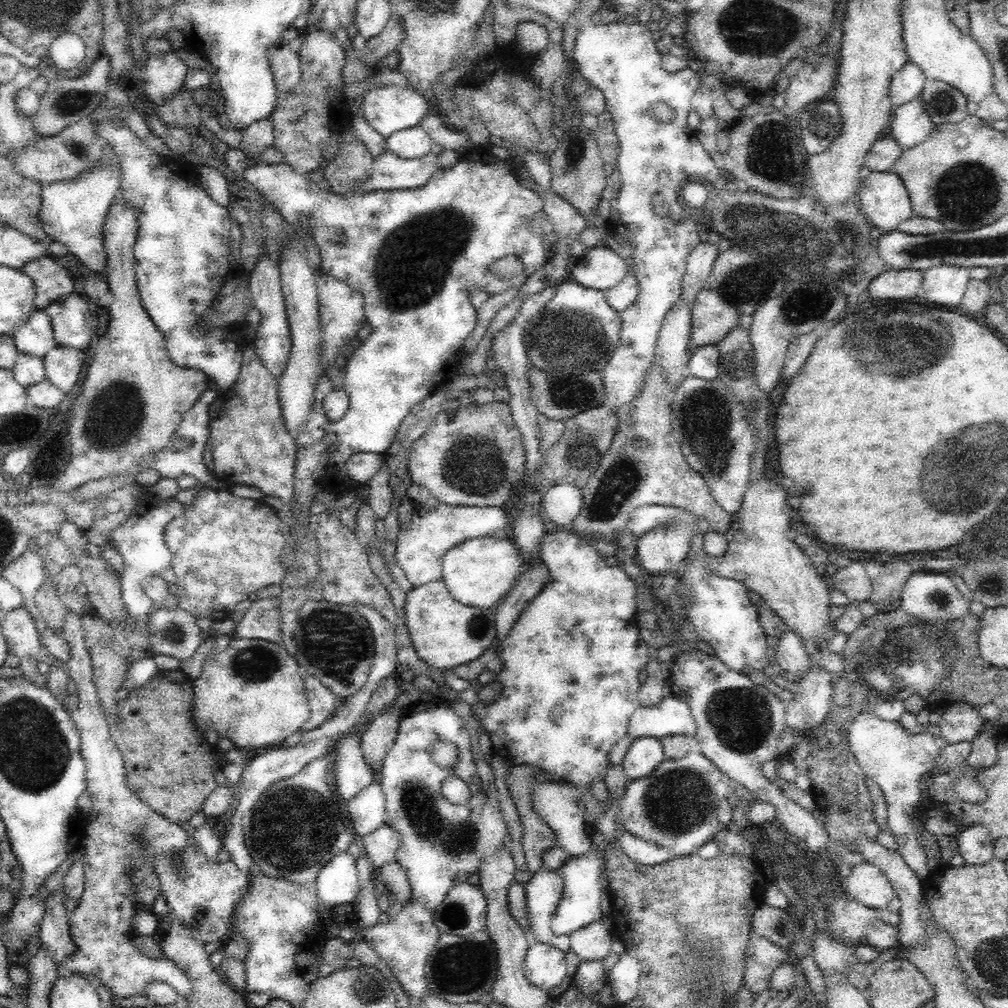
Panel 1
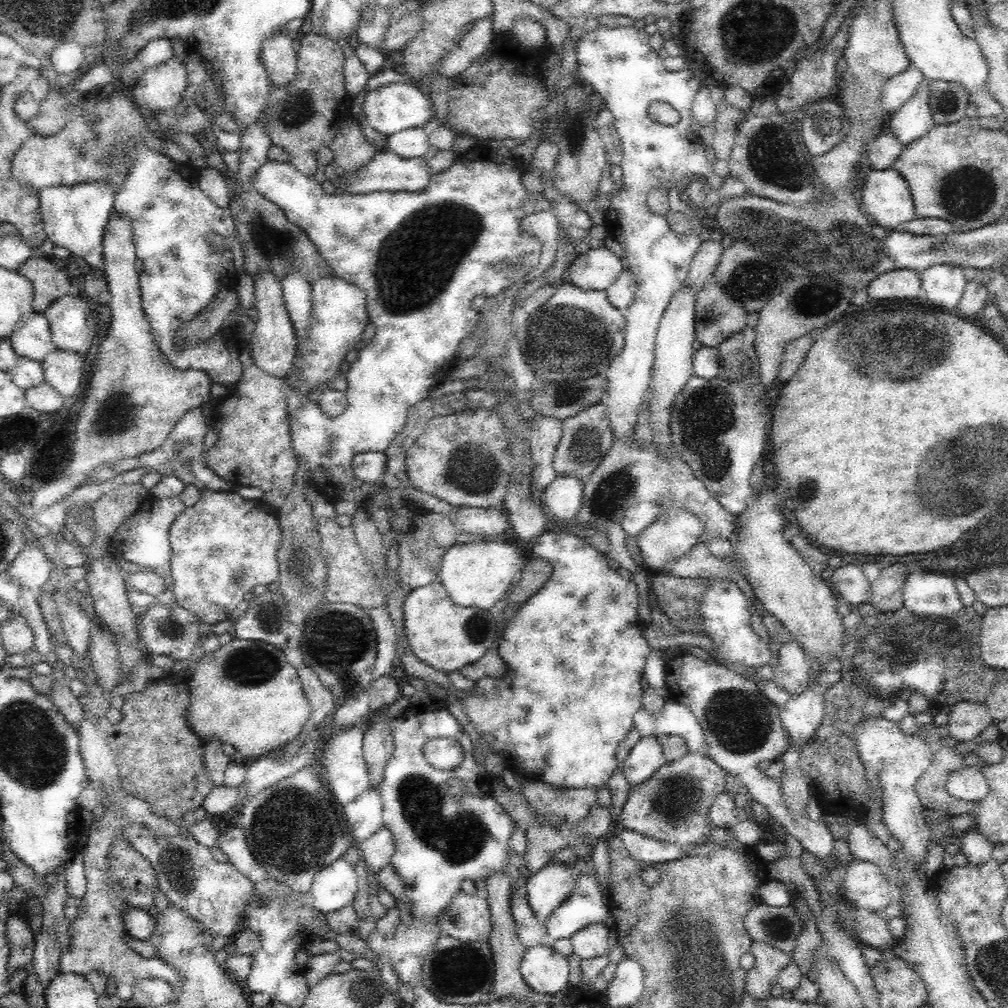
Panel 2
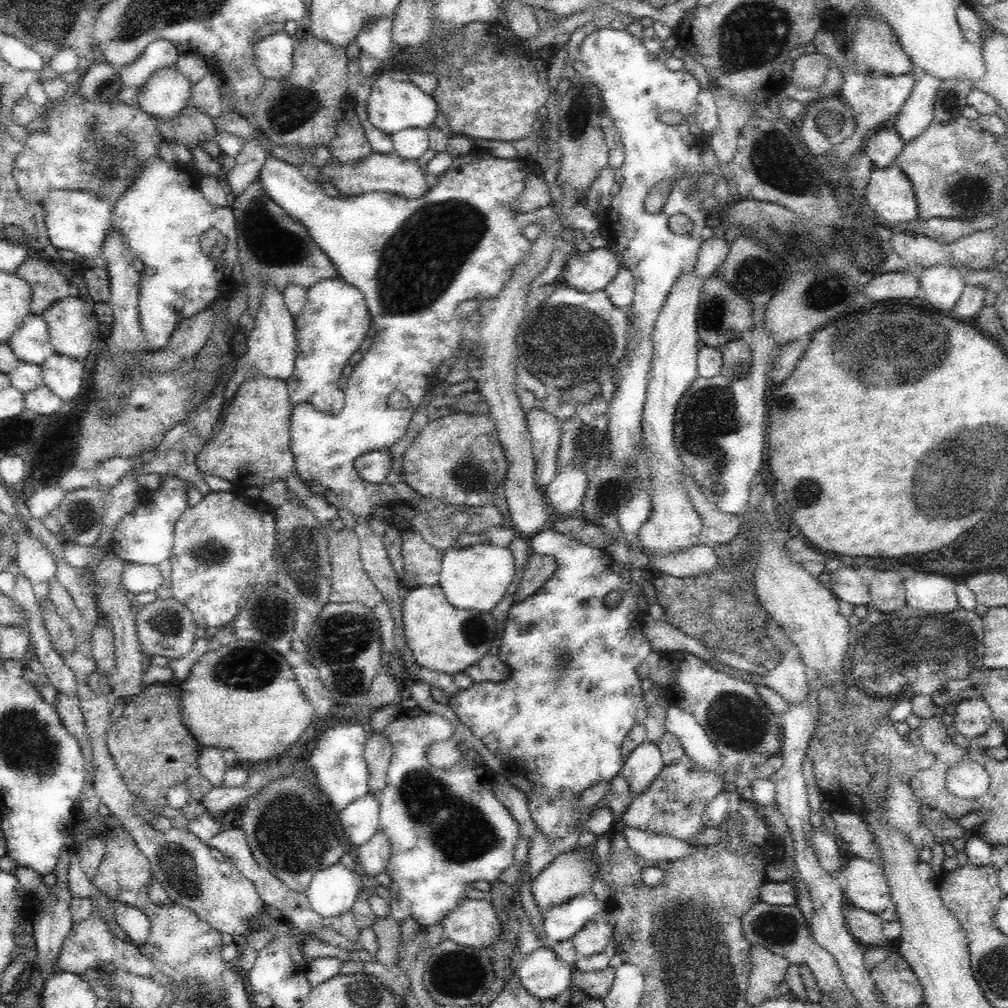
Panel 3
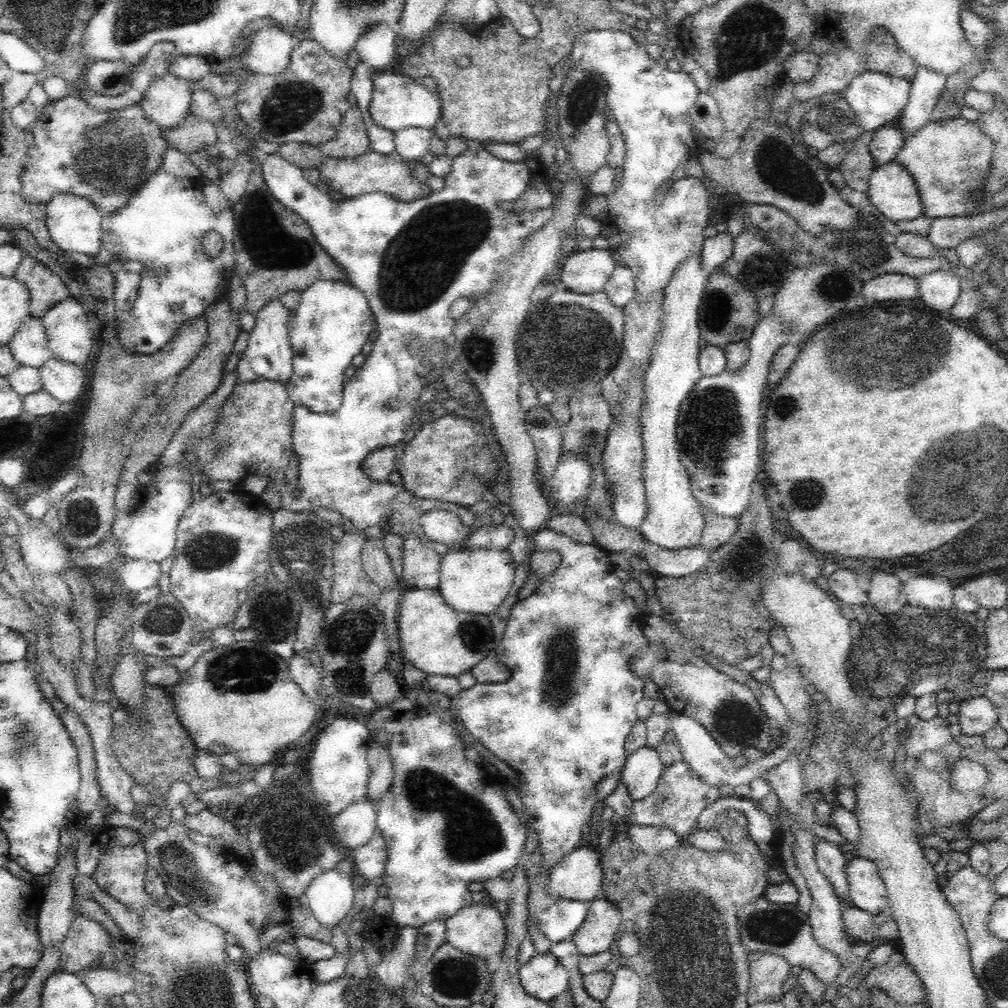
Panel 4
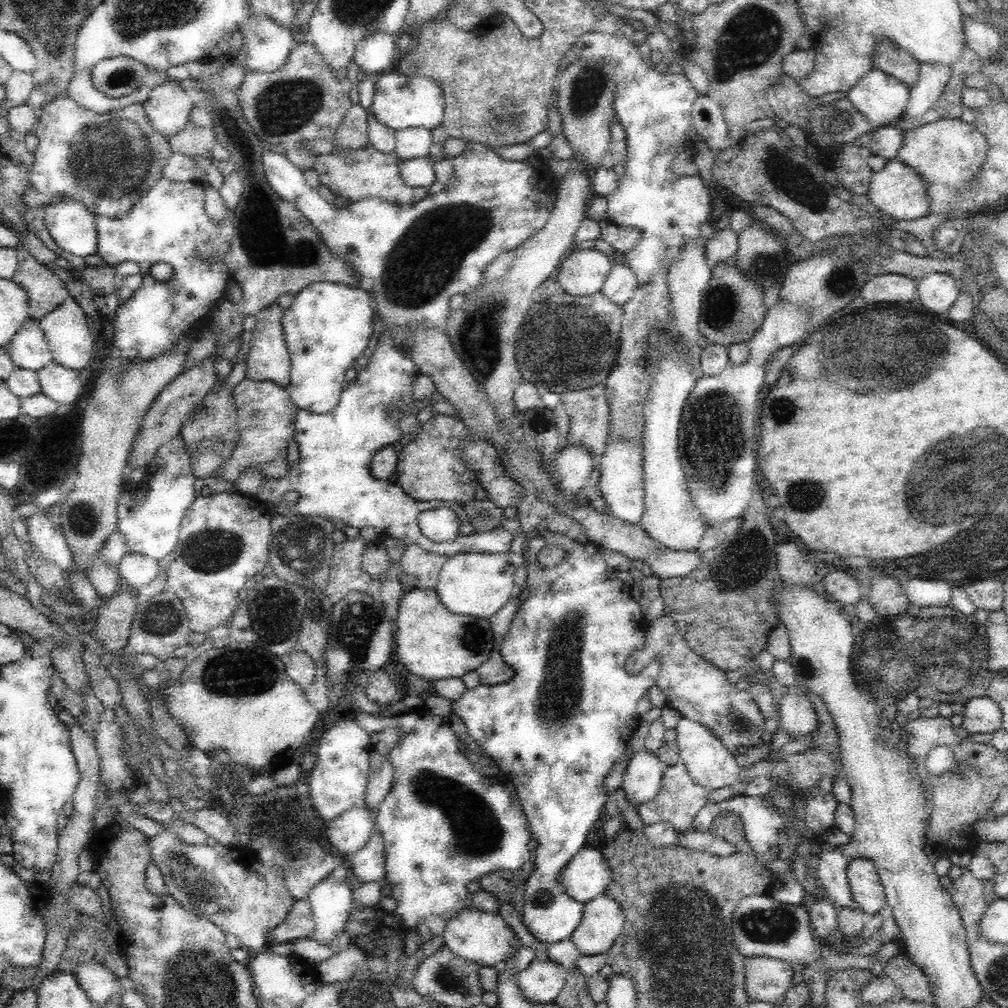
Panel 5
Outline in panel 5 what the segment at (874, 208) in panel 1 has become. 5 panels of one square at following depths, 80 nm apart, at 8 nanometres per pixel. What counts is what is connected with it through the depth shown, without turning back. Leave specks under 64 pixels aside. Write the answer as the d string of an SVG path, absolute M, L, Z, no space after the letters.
M892 158L884 167L871 176L866 194L878 210L895 220L914 220L929 214L929 192L924 180L912 167Z

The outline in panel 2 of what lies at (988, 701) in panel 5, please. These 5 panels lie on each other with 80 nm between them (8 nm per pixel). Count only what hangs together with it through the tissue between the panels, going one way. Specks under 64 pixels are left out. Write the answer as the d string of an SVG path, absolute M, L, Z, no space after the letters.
M957 700L947 716L947 728L951 738L959 742L969 742L979 738L979 734L990 724L996 723L982 702Z

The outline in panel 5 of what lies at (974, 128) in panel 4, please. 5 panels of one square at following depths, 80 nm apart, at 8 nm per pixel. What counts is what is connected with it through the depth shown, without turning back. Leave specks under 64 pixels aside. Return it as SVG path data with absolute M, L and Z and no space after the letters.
M941 119L905 131L902 146L895 158L912 167L924 180L927 180L930 213L952 212L955 215L952 206L960 196L958 192L966 188L980 172L987 152L988 139L977 129L975 123L967 124L961 119Z

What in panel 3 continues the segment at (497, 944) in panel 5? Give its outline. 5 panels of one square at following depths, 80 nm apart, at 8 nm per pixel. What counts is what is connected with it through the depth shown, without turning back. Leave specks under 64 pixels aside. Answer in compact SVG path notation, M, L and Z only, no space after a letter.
M464 899L442 920L444 939L469 948L494 948L503 934L493 900Z

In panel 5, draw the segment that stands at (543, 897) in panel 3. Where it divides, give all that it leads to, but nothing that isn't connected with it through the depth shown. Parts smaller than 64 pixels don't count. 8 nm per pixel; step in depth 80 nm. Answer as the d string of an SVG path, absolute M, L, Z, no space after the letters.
M584 847L561 870L559 883L568 896L584 904L603 894L610 879L611 870L604 853Z

